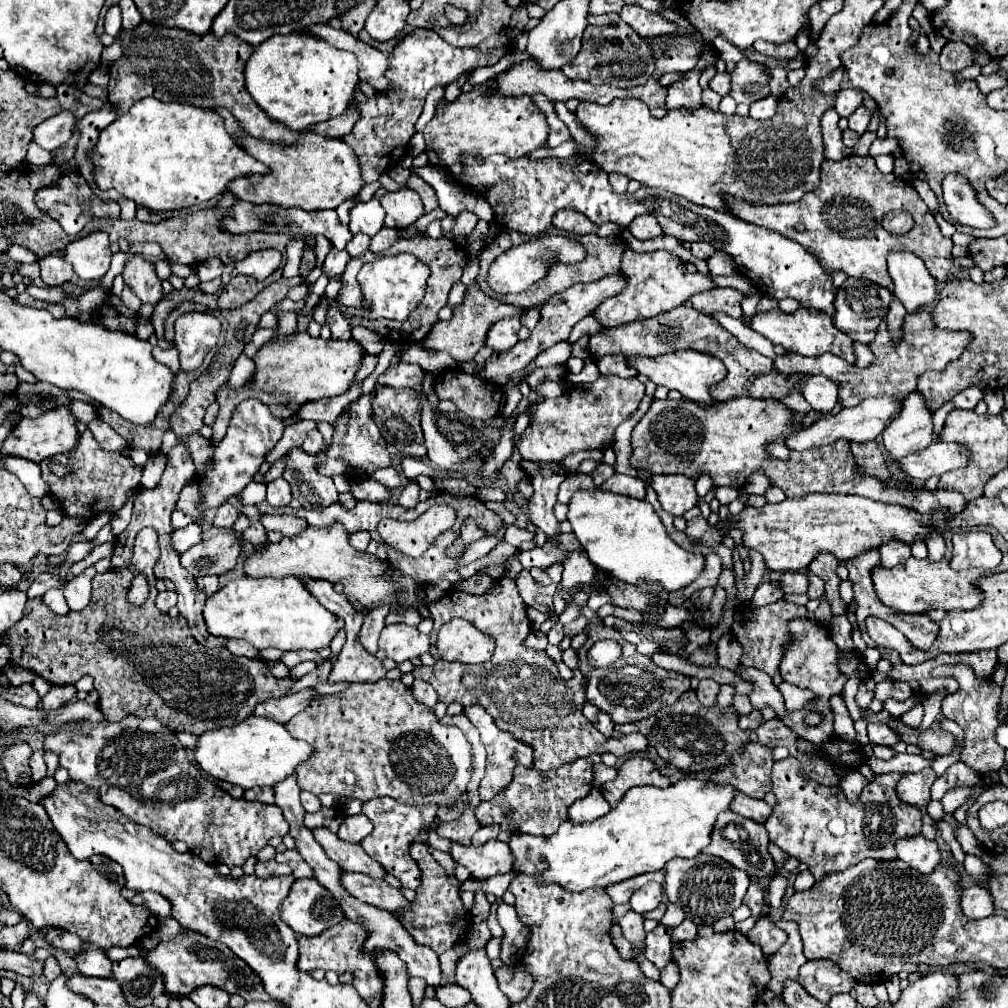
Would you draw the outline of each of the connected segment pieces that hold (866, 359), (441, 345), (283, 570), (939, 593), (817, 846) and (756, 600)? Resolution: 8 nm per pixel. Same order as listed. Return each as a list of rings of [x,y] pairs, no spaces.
[[[854,342],[853,348],[856,356],[855,365],[858,368],[865,368],[866,366],[869,366],[872,363],[873,354],[869,346],[859,342]]]
[[[474,280],[468,290],[466,290],[466,298],[462,300],[462,306],[458,306],[458,310],[454,310],[452,318],[446,320],[446,322],[436,322],[434,328],[428,332],[428,336],[422,340],[422,344],[426,348],[432,348],[432,350],[444,350],[448,352],[456,362],[468,362],[474,358],[474,354],[484,346],[484,340],[486,340],[486,332],[488,328],[500,320],[500,318],[510,318],[510,316],[516,316],[520,318],[524,310],[520,308],[514,308],[510,304],[502,304],[490,296],[486,296],[478,282]]]
[[[308,526],[304,532],[296,536],[284,536],[278,544],[266,544],[262,550],[254,550],[246,562],[244,572],[250,578],[284,578],[284,576],[296,576],[302,582],[316,578],[326,582],[342,582],[346,588],[346,598],[350,604],[360,602],[366,608],[382,606],[384,600],[396,598],[396,588],[400,584],[400,572],[392,568],[388,562],[380,562],[376,556],[368,552],[358,552],[348,544],[348,534],[342,530],[342,526],[326,526],[326,528],[312,528]]]
[[[946,532],[946,554],[932,562],[928,558],[916,560],[908,558],[902,566],[894,568],[884,568],[884,566],[874,566],[872,570],[872,582],[876,596],[880,598],[882,604],[890,606],[896,612],[910,612],[910,614],[922,614],[928,610],[972,610],[982,602],[982,592],[976,588],[976,580],[982,576],[980,572],[974,570],[952,570],[950,568],[950,554],[952,554],[952,532]]]
[[[794,756],[778,760],[772,770],[772,792],[778,798],[766,830],[770,840],[788,856],[808,864],[816,880],[830,872],[842,872],[856,866],[864,858],[894,860],[894,844],[898,838],[918,836],[922,826],[922,810],[902,802],[894,786],[902,774],[882,774],[870,782],[856,802],[848,802],[840,786],[822,786],[802,772]]]
[[[770,580],[762,582],[758,586],[758,590],[754,592],[754,598],[752,598],[752,606],[766,606],[766,604],[772,604],[772,602],[778,602],[784,598],[784,590],[780,590],[780,586],[774,586]]]

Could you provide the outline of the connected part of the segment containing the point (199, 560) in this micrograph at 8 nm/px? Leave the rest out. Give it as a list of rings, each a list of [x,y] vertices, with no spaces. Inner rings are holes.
[[[226,532],[192,546],[180,556],[180,560],[182,566],[196,578],[206,574],[220,576],[236,566],[238,554],[240,554],[240,544],[234,532]]]

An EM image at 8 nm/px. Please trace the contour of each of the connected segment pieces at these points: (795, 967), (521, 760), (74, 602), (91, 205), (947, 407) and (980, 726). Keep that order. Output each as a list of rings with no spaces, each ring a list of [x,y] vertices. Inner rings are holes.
[[[778,920],[776,924],[788,932],[788,942],[782,946],[782,950],[778,950],[778,954],[774,954],[768,960],[770,974],[772,974],[772,978],[768,982],[768,990],[772,990],[774,994],[782,994],[784,982],[788,978],[796,980],[800,966],[806,964],[808,960],[802,954],[802,940],[798,934],[798,926],[794,922],[786,922],[786,920]]]
[[[466,706],[464,708],[464,716],[480,730],[480,738],[482,738],[482,744],[486,746],[486,752],[488,752],[488,764],[486,764],[486,776],[484,780],[480,782],[480,788],[478,788],[478,794],[482,800],[492,800],[500,790],[506,788],[506,784],[512,780],[512,770],[522,764],[522,766],[532,766],[532,750],[528,744],[522,744],[518,740],[514,740],[508,732],[502,732],[492,716],[482,708],[482,706]]]
[[[88,568],[86,572],[82,572],[80,576],[76,576],[74,580],[70,580],[64,588],[64,596],[66,602],[70,606],[70,610],[84,610],[86,604],[90,602],[90,592],[92,592],[92,578],[96,576],[94,568]]]
[[[70,172],[70,174],[62,174],[62,178],[58,180],[56,186],[50,186],[50,188],[44,188],[44,190],[38,190],[36,194],[36,204],[46,212],[50,214],[54,220],[60,222],[60,226],[64,228],[66,234],[70,236],[76,236],[86,222],[90,222],[92,218],[118,218],[120,216],[120,206],[118,202],[112,202],[112,200],[100,200],[90,184],[84,180],[84,176],[80,172]]]
[[[951,401],[946,402],[942,407],[937,409],[933,414],[934,433],[939,434],[944,427],[946,417],[954,409]]]
[[[950,666],[950,672],[956,672],[956,680],[960,682],[960,690],[946,696],[942,702],[942,714],[950,720],[954,720],[958,726],[966,732],[966,746],[962,750],[960,760],[966,762],[970,768],[974,768],[978,774],[998,772],[1004,762],[1004,748],[996,744],[994,730],[1002,724],[998,720],[1000,714],[1000,694],[1002,688],[990,680],[978,680],[970,666]]]

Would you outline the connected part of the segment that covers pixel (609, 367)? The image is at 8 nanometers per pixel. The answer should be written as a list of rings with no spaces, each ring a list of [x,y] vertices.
[[[604,356],[596,362],[600,374],[616,374],[616,376],[636,376],[638,372],[626,364],[624,356]]]

